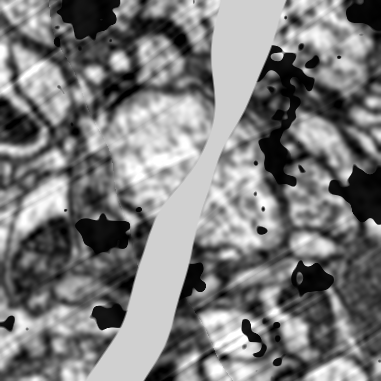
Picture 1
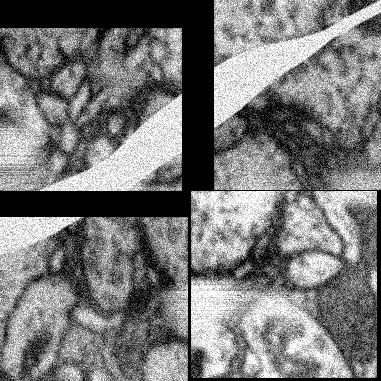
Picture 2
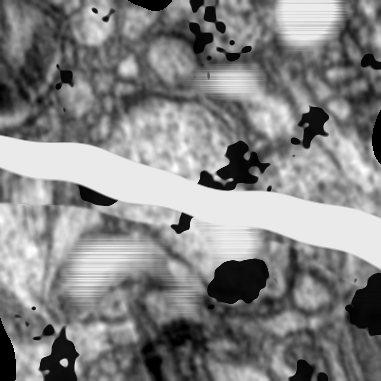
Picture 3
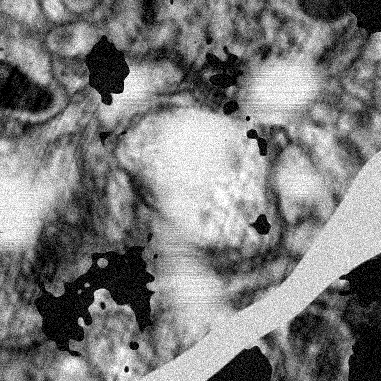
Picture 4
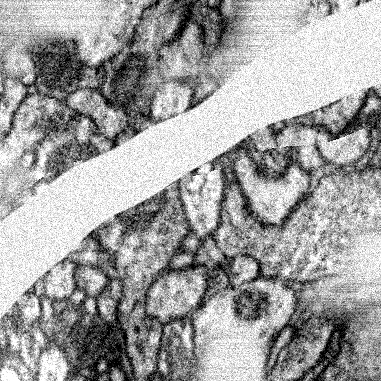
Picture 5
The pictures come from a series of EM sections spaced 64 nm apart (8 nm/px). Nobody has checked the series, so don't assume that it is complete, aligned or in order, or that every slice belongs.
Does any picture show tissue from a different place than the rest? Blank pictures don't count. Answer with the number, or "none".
5

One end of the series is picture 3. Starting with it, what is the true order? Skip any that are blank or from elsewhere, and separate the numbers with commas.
3, 1, 4, 2

